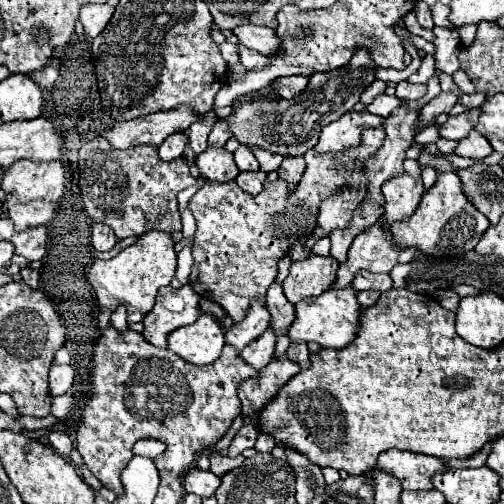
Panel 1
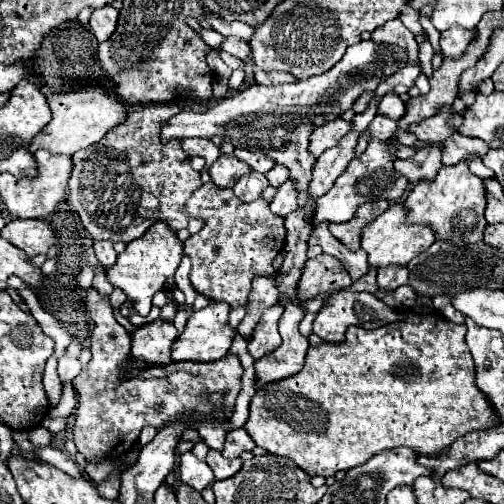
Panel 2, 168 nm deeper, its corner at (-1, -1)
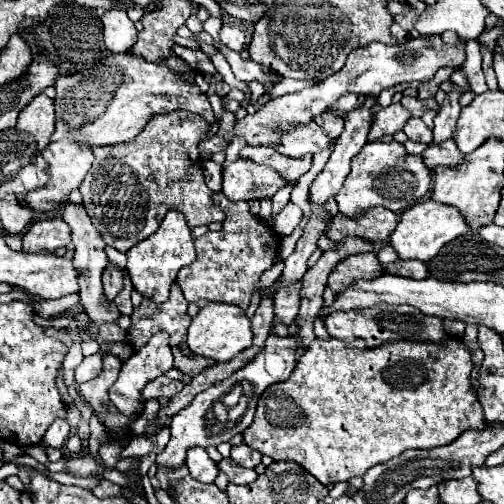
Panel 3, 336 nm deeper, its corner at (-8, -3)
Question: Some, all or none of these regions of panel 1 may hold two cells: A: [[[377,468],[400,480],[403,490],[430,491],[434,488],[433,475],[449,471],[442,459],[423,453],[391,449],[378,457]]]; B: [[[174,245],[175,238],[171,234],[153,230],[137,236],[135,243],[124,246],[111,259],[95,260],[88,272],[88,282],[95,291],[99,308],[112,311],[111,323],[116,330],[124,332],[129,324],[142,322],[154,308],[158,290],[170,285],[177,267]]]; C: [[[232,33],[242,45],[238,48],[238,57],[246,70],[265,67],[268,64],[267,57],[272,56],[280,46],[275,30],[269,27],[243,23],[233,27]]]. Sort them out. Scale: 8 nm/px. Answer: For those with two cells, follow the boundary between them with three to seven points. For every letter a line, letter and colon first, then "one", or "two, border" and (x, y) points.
A: one
B: two, border (112, 311), (117, 306), (124, 305), (126, 307), (126, 320), (129, 323)
C: two, border (242, 46), (255, 49), (266, 58)

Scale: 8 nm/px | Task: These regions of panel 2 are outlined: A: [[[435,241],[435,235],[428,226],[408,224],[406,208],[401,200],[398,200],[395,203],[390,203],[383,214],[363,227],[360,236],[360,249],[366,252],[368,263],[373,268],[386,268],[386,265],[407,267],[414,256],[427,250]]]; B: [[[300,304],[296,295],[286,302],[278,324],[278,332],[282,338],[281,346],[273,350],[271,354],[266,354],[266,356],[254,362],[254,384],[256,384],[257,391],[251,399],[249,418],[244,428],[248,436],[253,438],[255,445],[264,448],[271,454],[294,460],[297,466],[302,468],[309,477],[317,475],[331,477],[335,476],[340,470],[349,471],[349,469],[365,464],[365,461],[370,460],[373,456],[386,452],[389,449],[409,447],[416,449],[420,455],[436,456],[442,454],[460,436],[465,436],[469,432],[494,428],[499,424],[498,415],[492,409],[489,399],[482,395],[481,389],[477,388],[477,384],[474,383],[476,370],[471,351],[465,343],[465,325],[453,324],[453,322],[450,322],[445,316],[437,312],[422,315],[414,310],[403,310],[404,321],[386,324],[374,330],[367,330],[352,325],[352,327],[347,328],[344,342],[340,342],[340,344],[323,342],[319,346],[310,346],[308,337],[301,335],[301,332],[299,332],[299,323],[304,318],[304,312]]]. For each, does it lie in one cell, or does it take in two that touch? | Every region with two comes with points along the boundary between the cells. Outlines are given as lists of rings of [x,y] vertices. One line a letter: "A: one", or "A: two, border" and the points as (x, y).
A: one
B: two, border (310, 346), (306, 350), (301, 369), (293, 375), (282, 377), (257, 389)

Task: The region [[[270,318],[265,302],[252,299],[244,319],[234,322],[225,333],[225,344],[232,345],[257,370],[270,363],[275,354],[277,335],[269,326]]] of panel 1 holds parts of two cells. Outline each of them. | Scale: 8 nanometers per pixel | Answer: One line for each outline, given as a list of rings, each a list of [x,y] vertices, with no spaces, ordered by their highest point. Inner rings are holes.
[[[252,299],[244,319],[234,322],[225,333],[225,344],[232,345],[236,350],[242,351],[248,343],[266,331],[270,324],[270,318],[270,311],[268,311],[265,302]]]
[[[268,326],[260,337],[251,341],[242,351],[239,351],[240,355],[254,369],[264,368],[265,364],[270,363],[275,354],[276,337],[275,331]]]

